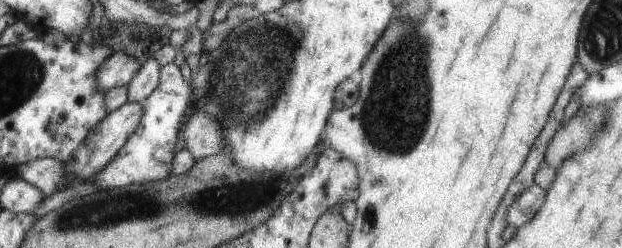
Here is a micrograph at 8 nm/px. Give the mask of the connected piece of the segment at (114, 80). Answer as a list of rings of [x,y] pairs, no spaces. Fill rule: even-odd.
[[[118,49],[114,51],[101,64],[95,73],[97,88],[105,93],[113,87],[126,86],[136,75],[141,63],[128,55],[125,51]]]

